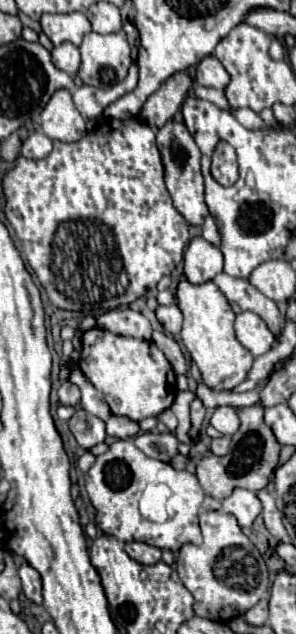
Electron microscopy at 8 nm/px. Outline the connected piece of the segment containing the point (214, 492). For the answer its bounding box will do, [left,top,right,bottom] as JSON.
[196,405,280,499]

